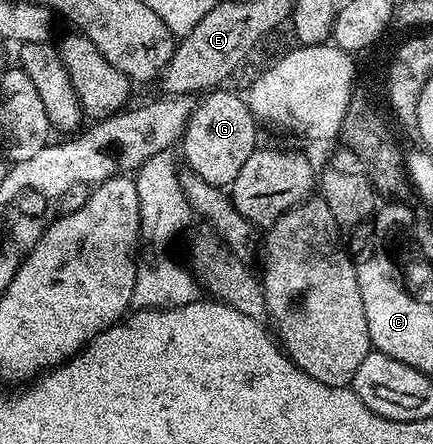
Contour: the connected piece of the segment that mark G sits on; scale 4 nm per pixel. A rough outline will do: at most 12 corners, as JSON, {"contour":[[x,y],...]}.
{"contour":[[212,90],[182,137],[187,167],[230,186],[258,147],[243,95]]}

